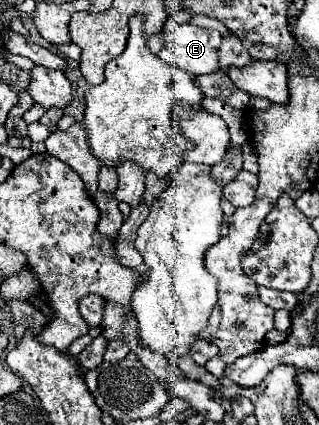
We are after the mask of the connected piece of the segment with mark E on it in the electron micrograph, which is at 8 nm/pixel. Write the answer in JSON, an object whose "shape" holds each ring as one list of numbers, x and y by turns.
{"shape":[[168,18,162,26,162,50,158,56,166,64,180,66,192,76,210,74,218,70,218,48,222,42,220,32,192,26,190,22,178,24]]}

